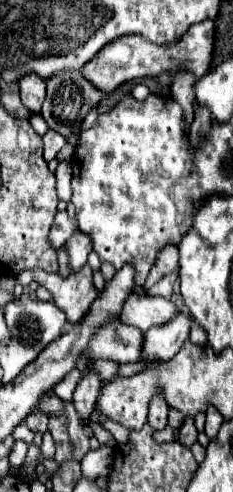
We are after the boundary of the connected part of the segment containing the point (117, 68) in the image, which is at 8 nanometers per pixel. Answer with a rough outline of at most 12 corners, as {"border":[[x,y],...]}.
{"border":[[213,20],[175,46],[115,38],[83,66],[101,92],[171,70],[201,76],[213,62]]}

